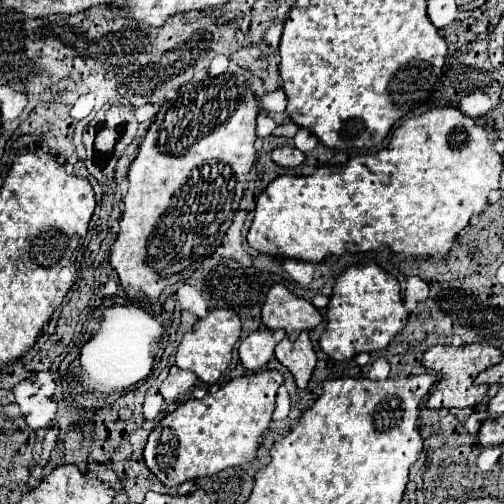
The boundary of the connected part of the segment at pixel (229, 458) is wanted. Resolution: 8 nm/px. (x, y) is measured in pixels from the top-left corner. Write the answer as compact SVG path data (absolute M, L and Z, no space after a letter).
M261 370L239 376L220 386L215 394L201 400L187 400L169 416L165 416L149 434L145 446L145 464L167 488L179 486L187 480L197 480L231 466L251 462L271 422L277 388L283 376L277 370Z

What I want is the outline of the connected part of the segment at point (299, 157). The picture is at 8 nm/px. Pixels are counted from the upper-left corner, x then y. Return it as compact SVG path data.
M281 146L281 148L275 148L271 152L271 158L275 164L279 166L285 166L285 168L295 168L295 166L301 166L303 160L305 160L305 154L293 146Z

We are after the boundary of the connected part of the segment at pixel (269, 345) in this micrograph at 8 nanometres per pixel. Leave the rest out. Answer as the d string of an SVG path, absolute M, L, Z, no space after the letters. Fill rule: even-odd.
M259 328L259 330L251 332L239 346L241 364L247 370L263 368L273 358L273 350L283 336L285 336L283 330L273 332L273 330L267 330L267 328Z

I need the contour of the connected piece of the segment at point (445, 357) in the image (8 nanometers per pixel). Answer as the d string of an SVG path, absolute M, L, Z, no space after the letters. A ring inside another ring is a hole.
M465 344L459 348L453 346L431 346L425 354L421 364L429 370L435 372L437 380L435 380L435 388L431 392L431 396L427 398L427 408L467 408L467 406L477 406L483 402L483 398L487 396L487 388L485 384L475 384L475 378L489 366L501 362L503 352L495 346L489 344Z

